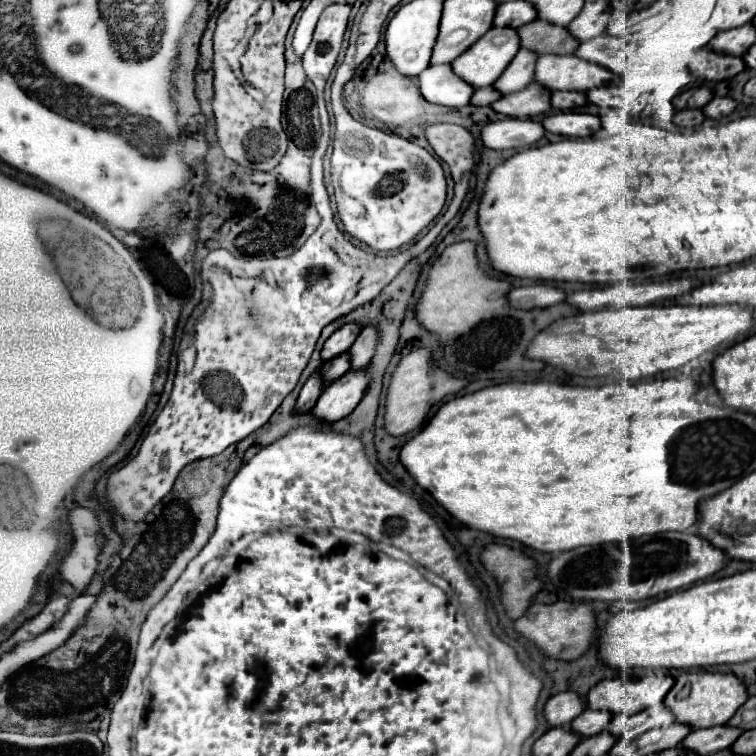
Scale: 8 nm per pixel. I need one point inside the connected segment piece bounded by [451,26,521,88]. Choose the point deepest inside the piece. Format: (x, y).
(483, 63)

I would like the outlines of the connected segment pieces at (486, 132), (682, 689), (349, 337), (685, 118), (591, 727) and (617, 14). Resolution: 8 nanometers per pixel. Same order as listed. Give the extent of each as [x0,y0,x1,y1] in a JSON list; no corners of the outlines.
[[481,118,545,150],[665,670,749,730],[321,322,361,360],[673,110,705,126],[571,708,613,736],[607,10,629,38]]

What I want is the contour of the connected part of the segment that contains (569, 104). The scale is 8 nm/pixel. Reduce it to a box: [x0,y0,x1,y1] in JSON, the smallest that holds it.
[551,90,587,110]

